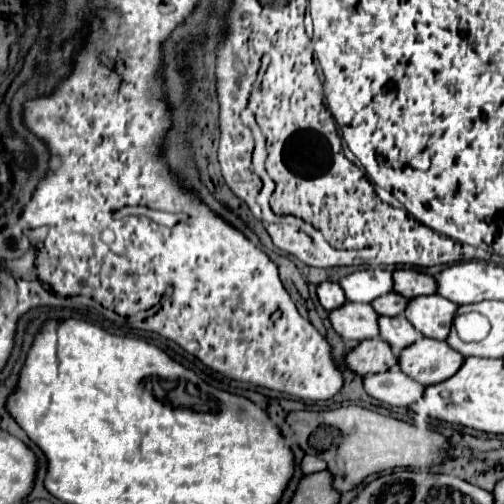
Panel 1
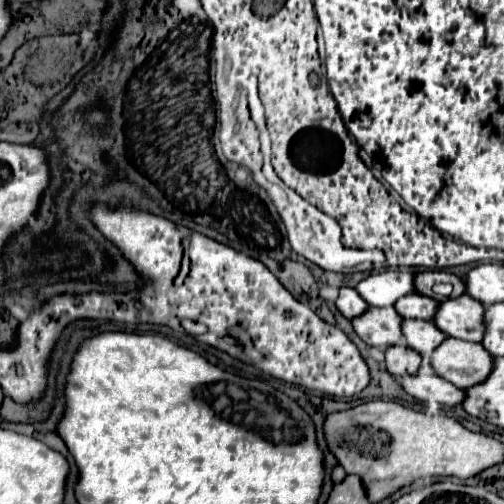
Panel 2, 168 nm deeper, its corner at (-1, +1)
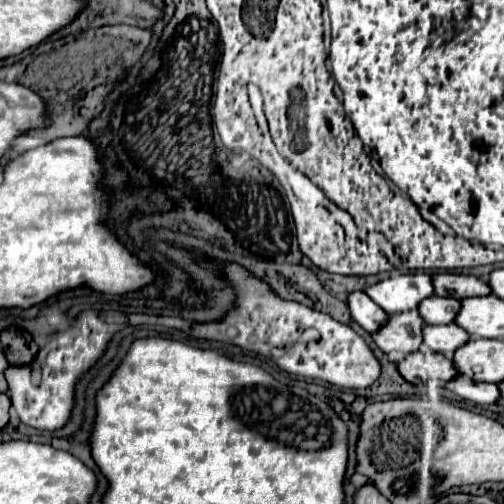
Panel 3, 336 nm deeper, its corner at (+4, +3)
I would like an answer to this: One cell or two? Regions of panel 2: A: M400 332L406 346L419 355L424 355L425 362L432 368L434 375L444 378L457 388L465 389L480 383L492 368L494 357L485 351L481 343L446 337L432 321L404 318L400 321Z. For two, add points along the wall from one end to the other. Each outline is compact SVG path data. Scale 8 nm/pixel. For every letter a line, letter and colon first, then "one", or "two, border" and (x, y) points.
A: two, border (446, 337), (435, 347), (424, 355)

